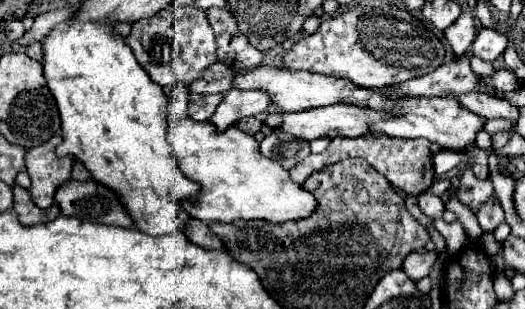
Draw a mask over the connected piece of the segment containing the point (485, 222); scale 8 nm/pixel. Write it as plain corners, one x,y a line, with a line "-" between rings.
496,196
488,198
488,202
484,206
480,206
480,210
476,212
476,218
484,232
492,232
500,222
504,222
504,210
502,210
498,198

